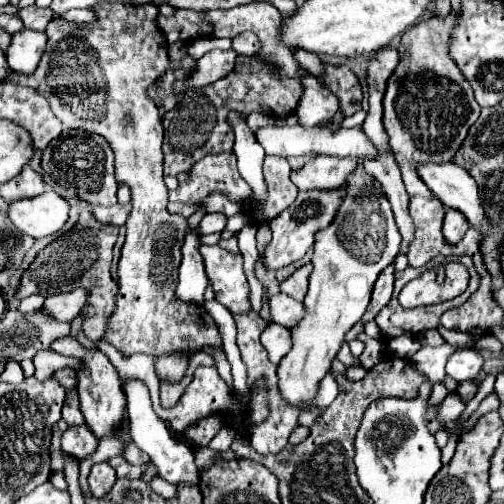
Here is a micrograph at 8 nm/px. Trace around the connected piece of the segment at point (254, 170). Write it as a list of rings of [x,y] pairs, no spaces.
[[[229,111],[227,115],[229,125],[233,127],[235,133],[235,145],[233,145],[233,153],[237,157],[237,167],[241,177],[251,185],[255,199],[257,199],[257,207],[263,203],[265,195],[267,195],[267,187],[263,181],[263,159],[265,159],[265,151],[261,149],[261,145],[257,143],[253,131],[247,127],[245,119],[241,113],[237,111]]]

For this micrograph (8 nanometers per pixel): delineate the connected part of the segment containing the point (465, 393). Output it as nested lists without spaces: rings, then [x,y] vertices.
[[[479,373],[479,377],[477,377],[475,381],[463,381],[463,383],[459,383],[459,387],[457,387],[455,393],[457,393],[463,401],[465,401],[465,399],[469,401],[469,399],[477,393],[477,387],[479,387],[479,383],[481,383],[483,379],[485,379],[485,373]]]

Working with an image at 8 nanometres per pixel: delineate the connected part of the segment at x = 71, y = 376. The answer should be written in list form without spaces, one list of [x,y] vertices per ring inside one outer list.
[[[59,369],[59,371],[55,371],[53,379],[57,379],[65,389],[69,389],[71,385],[75,385],[75,371],[71,371],[71,369]]]

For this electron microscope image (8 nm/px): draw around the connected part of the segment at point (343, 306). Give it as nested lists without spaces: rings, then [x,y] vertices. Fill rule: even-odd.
[[[353,171],[349,173],[343,189],[345,197],[337,209],[337,217],[329,227],[317,231],[311,261],[313,273],[303,301],[305,317],[291,329],[293,347],[277,367],[279,391],[289,405],[297,409],[303,409],[315,397],[317,385],[329,371],[345,333],[361,321],[371,301],[375,279],[399,253],[401,235],[397,231],[389,199],[381,193],[377,179],[371,175],[355,175]]]

